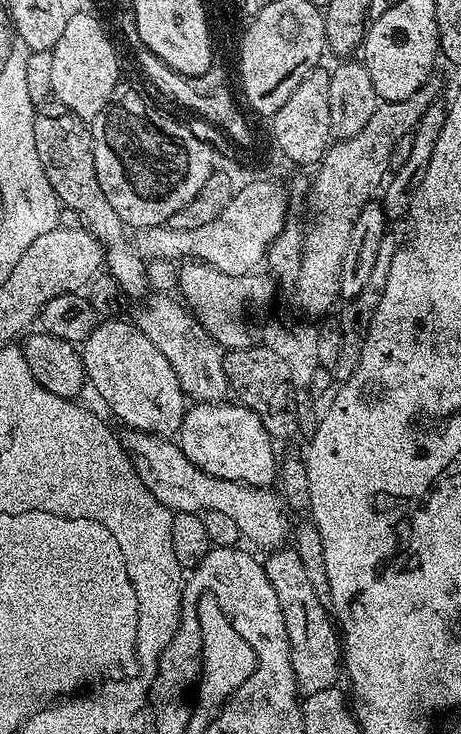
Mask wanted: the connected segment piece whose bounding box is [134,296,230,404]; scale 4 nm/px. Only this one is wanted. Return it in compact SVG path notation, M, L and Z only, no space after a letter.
M168 296L154 297L134 317L134 323L146 338L150 338L150 342L154 342L154 346L158 346L158 350L162 350L166 362L174 366L174 374L178 374L178 382L189 401L205 404L223 401L230 392L224 369L225 353L191 311L179 299L176 300Z

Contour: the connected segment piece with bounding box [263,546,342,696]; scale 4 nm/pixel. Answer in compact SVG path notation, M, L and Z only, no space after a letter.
M295 547L277 548L269 556L272 557L265 559L263 566L266 578L270 578L274 586L274 594L278 594L278 606L282 606L296 687L304 696L331 688L342 676L342 637L333 613L318 602Z

